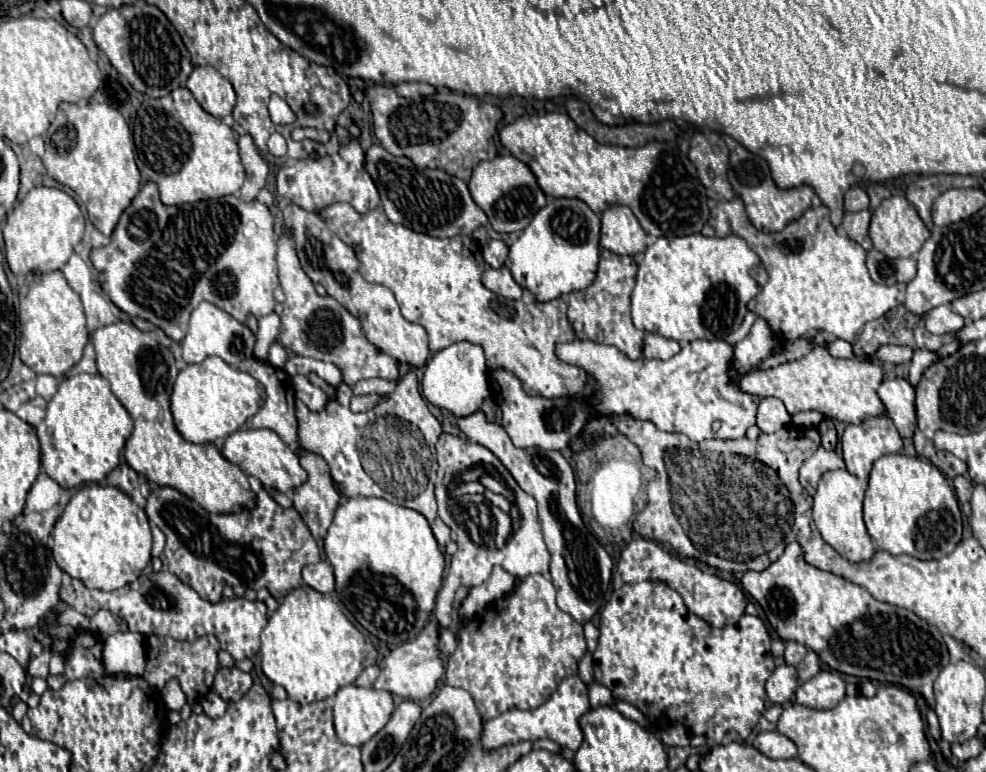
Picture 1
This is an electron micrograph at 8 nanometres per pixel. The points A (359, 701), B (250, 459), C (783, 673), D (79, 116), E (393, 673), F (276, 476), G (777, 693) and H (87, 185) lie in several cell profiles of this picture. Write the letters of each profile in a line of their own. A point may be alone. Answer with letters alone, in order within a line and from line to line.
A
B F
C G
D H
E

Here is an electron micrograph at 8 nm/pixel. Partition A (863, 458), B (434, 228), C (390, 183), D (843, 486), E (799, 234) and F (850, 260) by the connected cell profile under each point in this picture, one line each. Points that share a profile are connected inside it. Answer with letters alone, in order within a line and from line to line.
A
B C
D
E F

